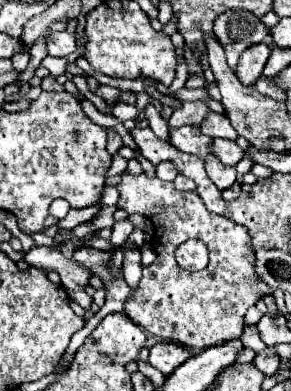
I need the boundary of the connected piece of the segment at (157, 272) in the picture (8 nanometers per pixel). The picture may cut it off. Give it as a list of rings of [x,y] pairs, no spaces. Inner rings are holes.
[[[124,172],[116,188],[120,192],[118,208],[128,214],[144,214],[154,224],[152,246],[156,262],[142,268],[138,288],[130,292],[124,306],[130,320],[148,334],[180,342],[194,352],[240,338],[246,310],[272,294],[272,288],[256,274],[256,256],[248,230],[224,216],[208,212],[196,192],[178,192],[172,182],[162,182],[160,178]],[[190,238],[202,240],[210,250],[210,264],[200,272],[180,270],[174,258],[178,244]]]

